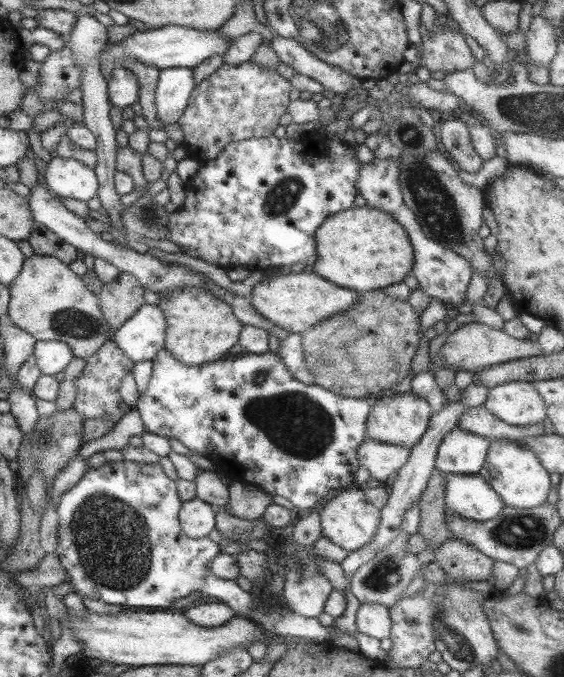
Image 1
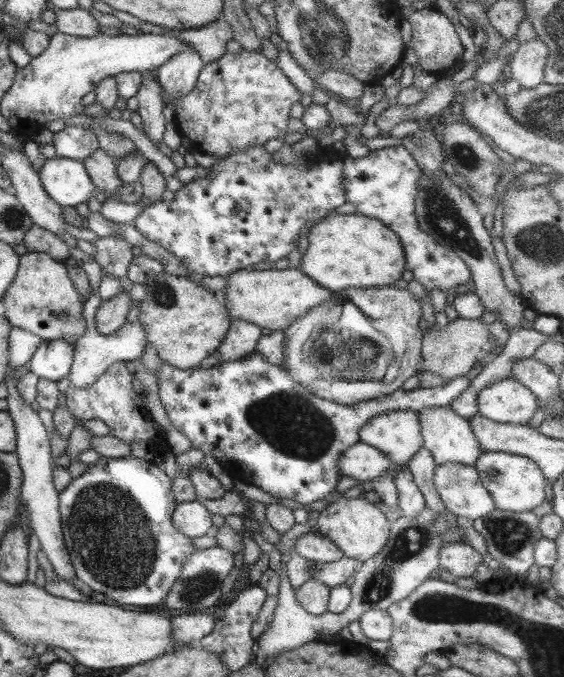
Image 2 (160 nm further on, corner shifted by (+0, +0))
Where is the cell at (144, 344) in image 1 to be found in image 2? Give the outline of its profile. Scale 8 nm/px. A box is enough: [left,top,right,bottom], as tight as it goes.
[68,296,147,388]

